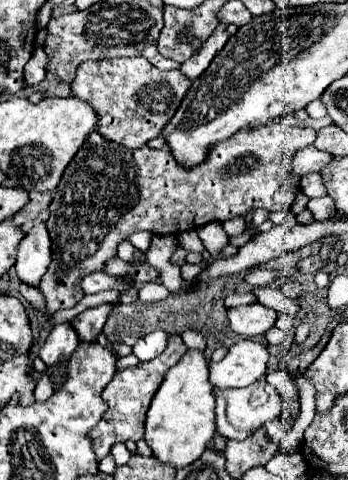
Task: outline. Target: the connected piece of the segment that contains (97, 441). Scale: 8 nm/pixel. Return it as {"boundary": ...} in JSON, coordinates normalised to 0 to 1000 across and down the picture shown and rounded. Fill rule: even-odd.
{"boundary":[[[489,698],[477,727],[454,744],[443,744],[437,752],[420,752],[420,756],[397,756],[391,765],[333,773],[328,790],[299,810],[299,835],[310,844],[310,856],[299,860],[287,881],[253,902],[259,919],[270,923],[264,940],[276,944],[282,960],[293,960],[316,944],[316,931],[328,923],[339,923],[339,919],[356,923],[368,915],[379,915],[379,919],[408,915],[408,906],[414,906],[414,873],[420,873],[420,856],[431,848],[431,835],[437,835],[443,819],[454,815],[460,798],[471,794],[471,781],[483,777],[483,769],[500,765],[517,752],[517,744],[534,735],[534,727],[540,723],[529,719],[517,698]]]}

